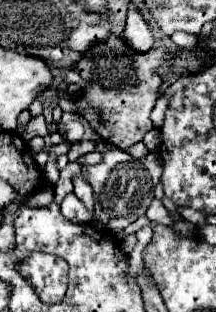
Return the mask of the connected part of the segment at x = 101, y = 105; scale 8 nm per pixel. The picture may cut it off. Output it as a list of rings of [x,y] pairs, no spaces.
[[[110,34],[108,40],[82,52],[82,58],[76,62],[78,74],[86,80],[82,96],[76,100],[60,100],[58,104],[64,112],[74,112],[86,118],[102,140],[126,150],[140,142],[152,128],[150,112],[162,84],[166,82],[164,70],[170,68],[170,60],[172,54],[162,46],[148,52],[136,52],[128,46],[122,34]]]

